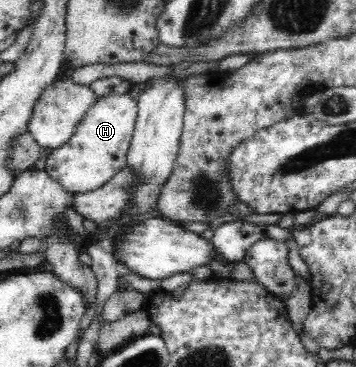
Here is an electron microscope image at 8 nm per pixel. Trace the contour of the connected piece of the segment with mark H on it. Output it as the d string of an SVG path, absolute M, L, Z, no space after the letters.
M128 92L98 97L74 127L73 135L48 155L45 170L70 194L95 191L127 167L127 155L138 116L138 100Z

